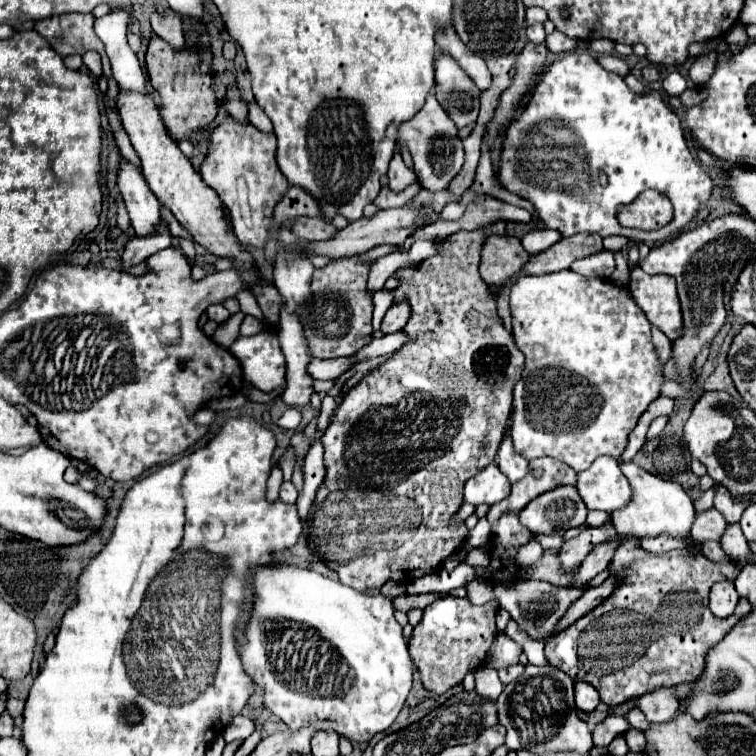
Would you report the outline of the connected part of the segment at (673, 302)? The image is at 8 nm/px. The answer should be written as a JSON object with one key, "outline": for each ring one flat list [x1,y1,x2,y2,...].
{"outline":[[635,267,631,271,629,289,649,323,661,329,671,343,683,335,683,315,673,277,647,275,641,267]]}

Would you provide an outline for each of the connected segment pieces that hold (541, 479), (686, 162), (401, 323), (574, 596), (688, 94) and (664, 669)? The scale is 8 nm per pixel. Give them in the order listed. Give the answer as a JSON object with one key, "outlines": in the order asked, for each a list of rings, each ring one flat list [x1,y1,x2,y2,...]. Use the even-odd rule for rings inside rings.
{"outlines":[[[553,457,533,459,533,461,529,461,529,473,521,481,513,483,511,495,507,499,503,499,501,503,497,503,489,509,487,519,491,525,495,525,495,521,503,513,519,513,537,495,551,491,555,487,573,485,573,483,577,483,577,473,569,465,565,465]],[[571,51,559,55,535,81,531,99,523,113,505,129,503,151,499,157,499,181,507,191,533,203,541,221,541,229,555,229,561,233,561,237,597,233,601,237,623,235,643,243,667,241,687,227,701,205,707,203,713,189,709,175,697,165,687,147,681,119,665,105,661,95,655,91,649,95,635,95,619,75,607,73,589,51],[601,173,607,175,607,185,599,183],[643,189,657,189,665,193,675,207,673,221,657,231,627,229,621,227,615,217,619,205,631,203]],[[403,301,403,303,395,303,395,305,389,307,387,315,383,317,381,331,383,331,383,333,399,331,399,329,403,329,403,327,407,325,409,317,411,317,411,307,409,307,409,303,405,303,405,301]],[[471,581,465,585,467,597,475,605,483,605,491,599,497,599,503,609,511,613,511,619,525,631,531,639,547,643,547,639,557,631,557,623,567,613,567,609,589,589,589,583,583,583,579,587,557,587,545,581,515,581,507,585,491,585,481,581]],[[687,89,681,94,681,100,686,106,693,106,701,103,707,97,705,90]],[[629,539,619,547,619,553,613,561,613,571,623,575,621,587,617,587,617,591,609,599,605,599,605,603,589,611,585,617,577,619,577,623,553,635,553,639,549,639,549,643,545,645,545,657,549,665,561,667,561,671,565,671,573,681,585,681,593,685,599,691,601,701,609,707,621,705,629,699,637,699,659,687,691,683,701,675,705,667,705,653,709,651,709,647,719,643,725,633,751,609,751,603,747,599,739,599,735,607,737,613,727,619,719,619,709,611,711,587,717,581,729,579,731,575,727,573,735,573,737,577,745,563,749,561,713,563,705,555,691,553,687,549,653,555,649,551,643,551,637,545,637,539]]]}

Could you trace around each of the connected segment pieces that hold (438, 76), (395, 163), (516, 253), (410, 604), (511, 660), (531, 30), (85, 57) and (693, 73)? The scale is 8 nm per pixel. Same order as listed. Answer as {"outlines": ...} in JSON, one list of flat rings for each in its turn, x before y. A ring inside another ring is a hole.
{"outlines":[[[439,51,435,59,435,97,459,129,477,121,479,95,479,87,459,63,449,53]],[[397,151,395,157,391,159,391,163,389,163,389,173,387,173,387,175,389,175,389,189,395,191,395,193,403,191,409,183,415,181,415,173,405,167,405,163,403,163,399,151]],[[491,235,481,251,479,275,487,285,505,285,525,263,529,253,513,235]],[[425,593,425,595,399,595,393,599,393,605,397,611,409,611,409,609,425,609,433,599,439,599,443,593]],[[499,633,493,641,493,647,489,649,489,659,485,665,493,669,503,669,503,667,519,663,519,655,521,655,519,643,515,643,505,633]],[[541,23,527,27,527,37,531,43,545,43,545,29]],[[88,51,82,55,82,60,90,73,94,74,96,78,103,74,101,57,97,52]],[[707,53,707,55,701,55,689,69,689,77,691,81,697,85,697,87,703,87,709,77,713,75,713,69,717,65,717,53]]]}

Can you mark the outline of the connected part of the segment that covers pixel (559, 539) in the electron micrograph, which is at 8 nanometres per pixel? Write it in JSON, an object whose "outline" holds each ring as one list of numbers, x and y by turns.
{"outline":[[539,535,537,539,545,549,561,549,561,545,565,543,563,535]]}

